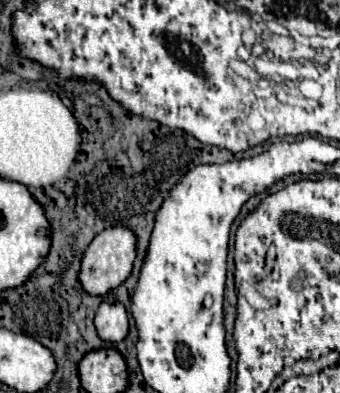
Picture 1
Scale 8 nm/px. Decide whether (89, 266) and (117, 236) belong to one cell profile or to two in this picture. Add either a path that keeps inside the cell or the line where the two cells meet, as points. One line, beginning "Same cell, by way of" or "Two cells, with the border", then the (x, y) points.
Same cell, by way of (103, 253)

